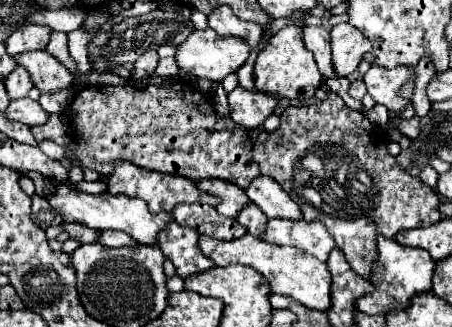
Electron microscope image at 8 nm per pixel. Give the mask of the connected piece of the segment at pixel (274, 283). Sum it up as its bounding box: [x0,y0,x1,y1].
[198,234,330,310]

